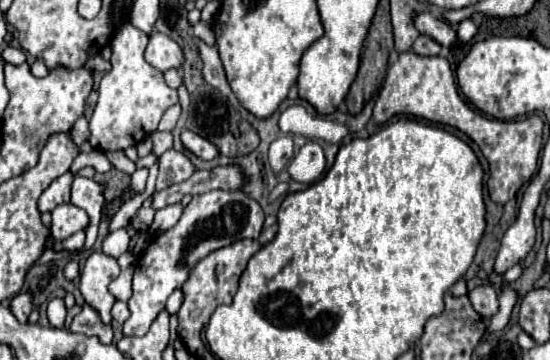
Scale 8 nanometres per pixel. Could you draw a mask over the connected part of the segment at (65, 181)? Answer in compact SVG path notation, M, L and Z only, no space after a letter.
M68 171L54 180L46 191L40 195L40 199L38 199L38 211L46 213L46 211L52 211L60 203L68 203L70 201L70 189L73 178L74 174Z

